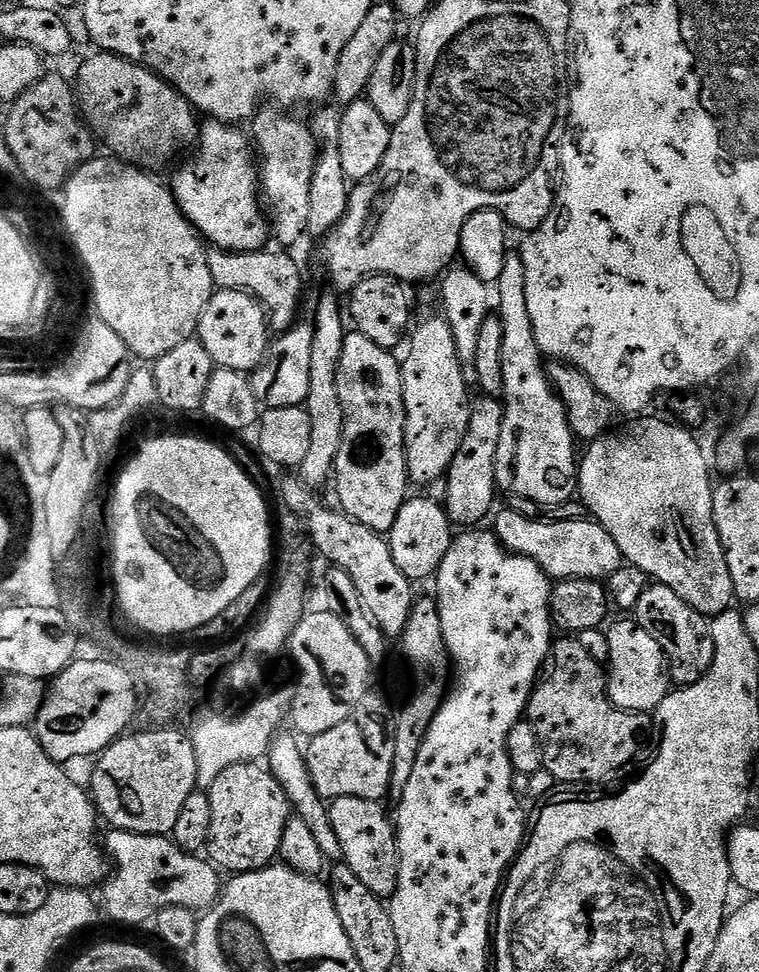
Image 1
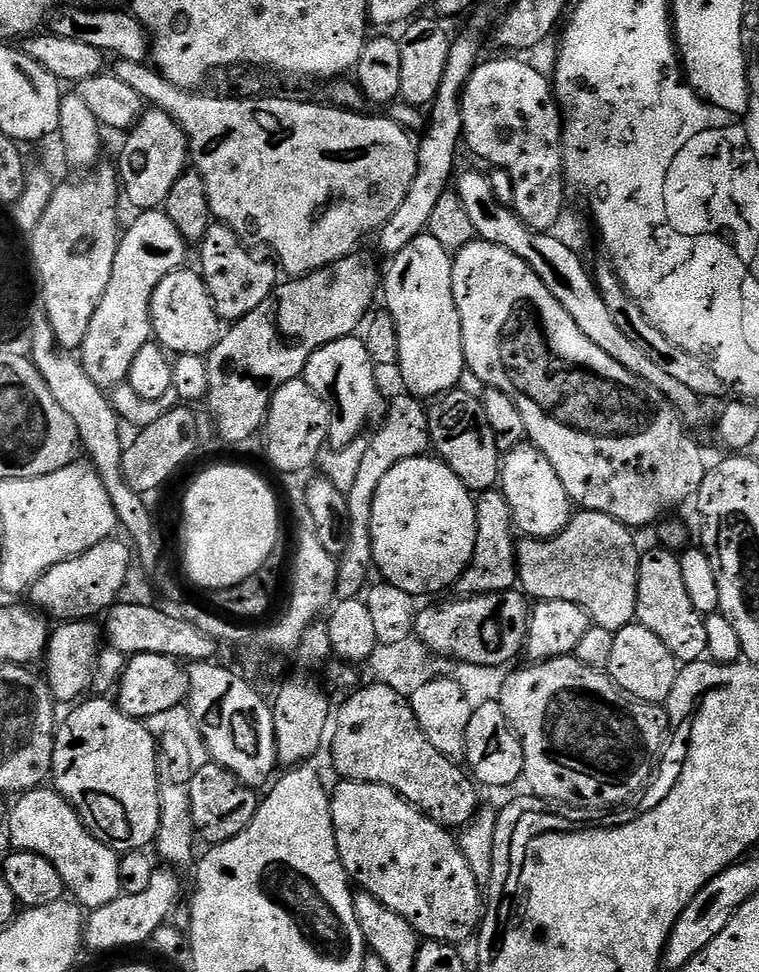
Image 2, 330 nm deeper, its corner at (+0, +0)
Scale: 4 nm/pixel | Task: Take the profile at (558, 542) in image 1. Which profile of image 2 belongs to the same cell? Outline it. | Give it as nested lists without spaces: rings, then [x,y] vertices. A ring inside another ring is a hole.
[[[577,511],[556,536],[548,540],[524,538],[516,545],[518,584],[533,601],[574,602],[588,612],[593,625],[620,632],[636,620],[638,570],[642,559],[633,533],[614,518]]]

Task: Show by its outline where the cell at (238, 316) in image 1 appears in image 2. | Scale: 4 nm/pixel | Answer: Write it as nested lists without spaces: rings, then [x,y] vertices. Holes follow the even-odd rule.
[[[185,266],[179,272],[166,274],[162,282],[152,295],[152,334],[155,343],[169,353],[176,356],[203,356],[207,357],[208,353],[216,349],[222,335],[222,316],[216,311],[216,303],[210,298],[208,287],[204,284],[204,277],[199,271],[190,270],[191,267]]]

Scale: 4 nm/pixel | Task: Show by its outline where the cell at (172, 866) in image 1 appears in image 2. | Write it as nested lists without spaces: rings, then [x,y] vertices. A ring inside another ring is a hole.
[[[41,786],[33,792],[23,793],[17,800],[20,801],[13,806],[12,817],[8,820],[13,849],[42,854],[54,862],[54,870],[62,874],[65,889],[74,897],[75,903],[85,909],[106,908],[121,899],[120,856],[113,848],[94,838],[65,796],[51,787]]]

